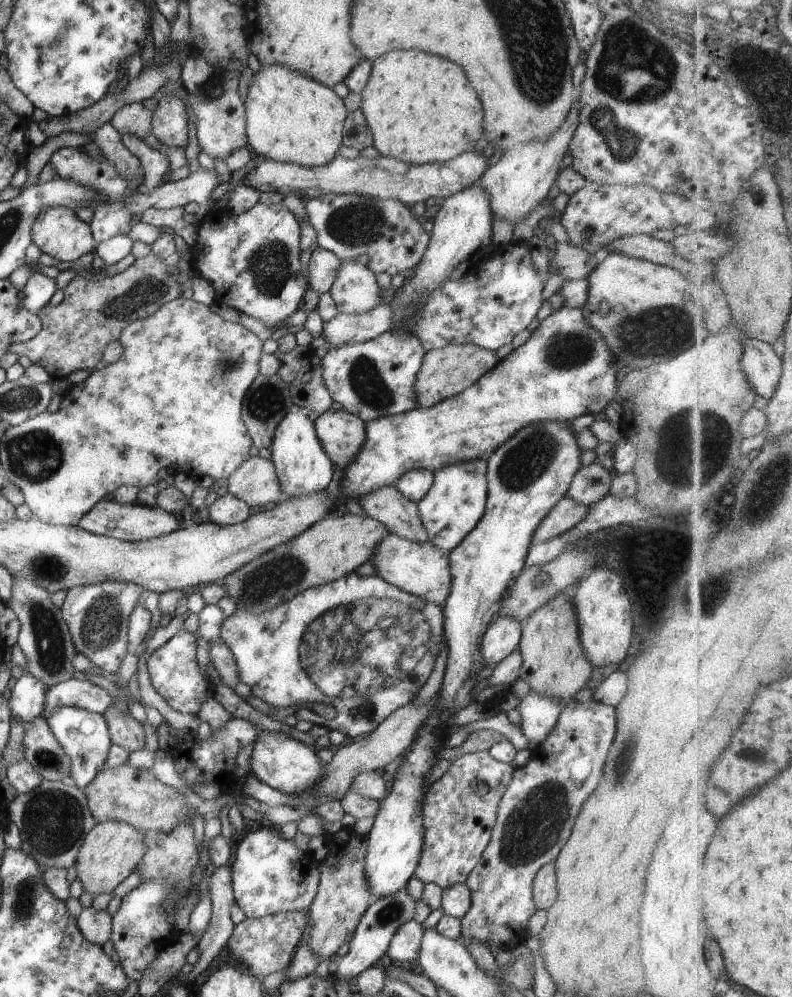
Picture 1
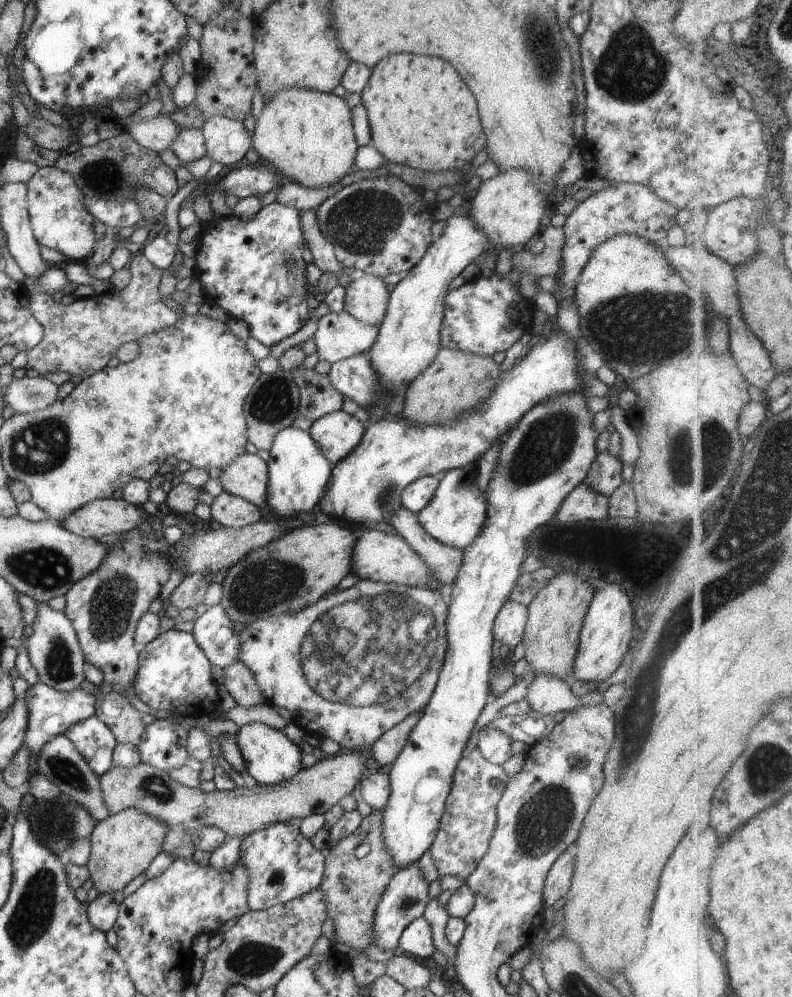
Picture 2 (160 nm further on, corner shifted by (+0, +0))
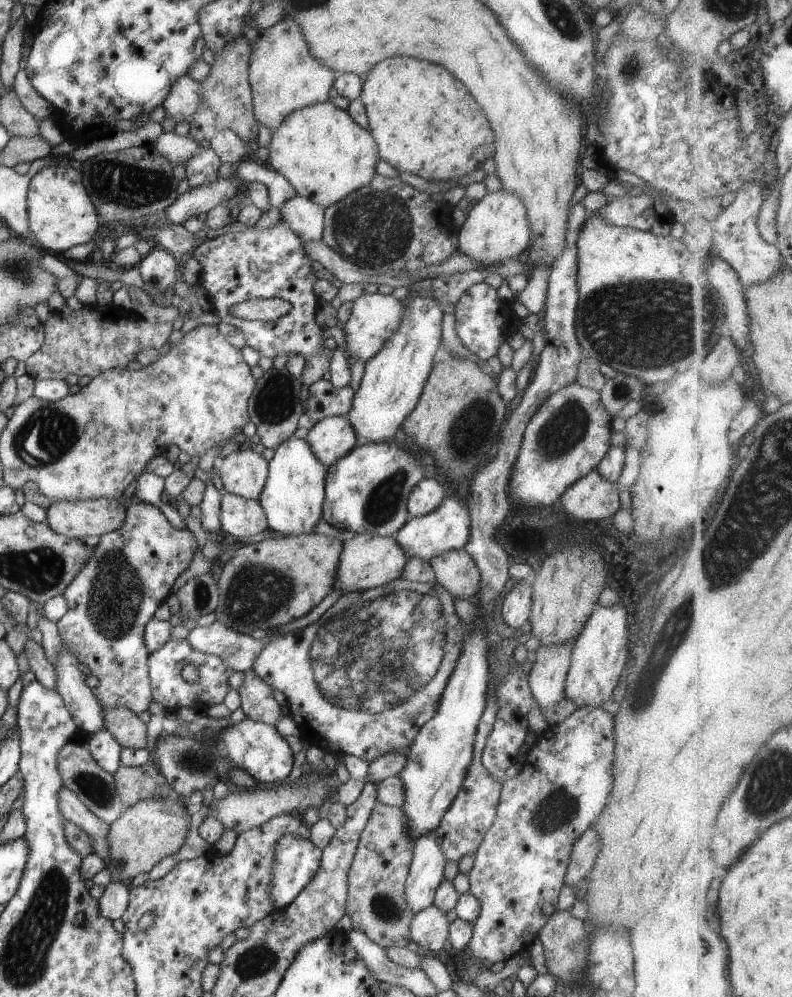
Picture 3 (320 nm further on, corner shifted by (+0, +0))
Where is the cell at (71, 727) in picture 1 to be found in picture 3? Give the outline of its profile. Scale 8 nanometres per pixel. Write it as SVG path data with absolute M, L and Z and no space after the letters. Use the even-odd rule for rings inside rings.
M101 729L89 735L85 744L93 760L109 774L113 774L120 764L120 750L122 746L111 736L107 729Z

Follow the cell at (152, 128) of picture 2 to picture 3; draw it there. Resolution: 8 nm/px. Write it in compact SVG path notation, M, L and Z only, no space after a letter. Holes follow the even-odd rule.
M162 132L157 140L150 145L163 158L166 158L171 164L185 164L197 151L201 145L190 139L188 136L179 136L175 133Z

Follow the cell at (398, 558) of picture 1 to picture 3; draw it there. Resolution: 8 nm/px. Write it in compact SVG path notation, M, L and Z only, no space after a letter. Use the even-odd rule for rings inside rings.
M352 534L344 538L341 543L332 588L339 590L342 595L386 585L389 581L401 576L402 568L407 562L407 556L393 537Z

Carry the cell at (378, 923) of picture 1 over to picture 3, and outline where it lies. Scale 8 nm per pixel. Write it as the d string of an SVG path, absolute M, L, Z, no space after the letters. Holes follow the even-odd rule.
M434 829L414 839L403 893L408 909L414 914L432 904L446 862Z

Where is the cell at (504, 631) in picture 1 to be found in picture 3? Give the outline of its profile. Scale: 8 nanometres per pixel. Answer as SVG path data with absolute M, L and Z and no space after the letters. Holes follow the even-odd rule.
M529 580L514 584L503 596L501 602L501 618L503 622L519 633L519 628L528 620L532 603L532 586Z

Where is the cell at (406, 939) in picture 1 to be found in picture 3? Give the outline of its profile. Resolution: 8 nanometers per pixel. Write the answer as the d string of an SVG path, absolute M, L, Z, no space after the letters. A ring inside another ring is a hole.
M427 905L414 914L410 922L410 940L429 953L442 949L448 937L449 920L435 905Z

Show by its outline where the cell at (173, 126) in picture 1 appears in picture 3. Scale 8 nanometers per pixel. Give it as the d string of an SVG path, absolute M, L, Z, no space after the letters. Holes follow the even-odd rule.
M200 148L197 154L194 154L185 162L185 177L188 185L199 187L205 183L217 180L217 169L221 164L219 157L210 149Z

